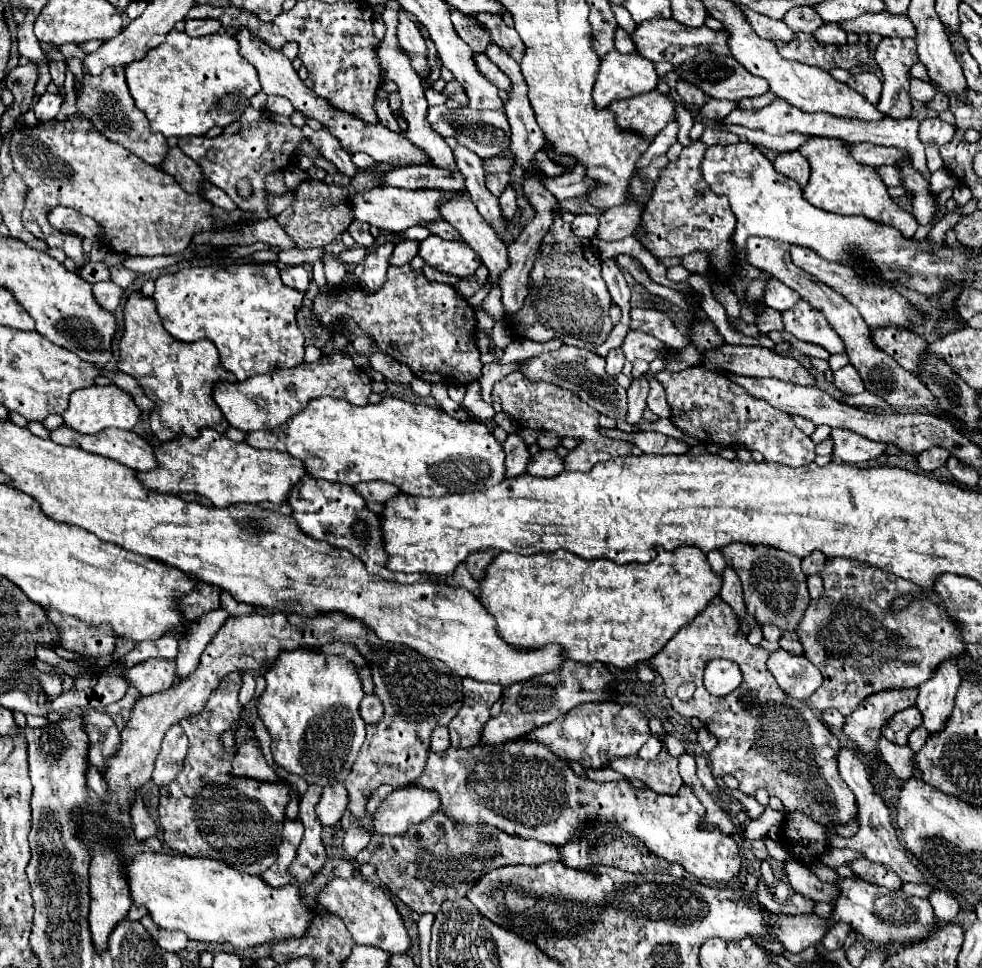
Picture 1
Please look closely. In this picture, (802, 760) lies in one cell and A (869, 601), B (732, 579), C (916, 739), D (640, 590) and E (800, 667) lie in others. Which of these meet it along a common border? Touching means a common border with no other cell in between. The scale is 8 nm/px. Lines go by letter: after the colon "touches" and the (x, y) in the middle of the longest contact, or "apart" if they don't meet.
A: touches (813, 707)
B: touches (730, 606)
C: apart
D: touches (681, 627)
E: touches (777, 683)

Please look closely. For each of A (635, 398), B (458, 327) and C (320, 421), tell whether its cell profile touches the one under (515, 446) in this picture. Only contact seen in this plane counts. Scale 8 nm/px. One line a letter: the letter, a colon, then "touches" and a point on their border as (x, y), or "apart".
A: apart
B: apart
C: touches (504, 460)

